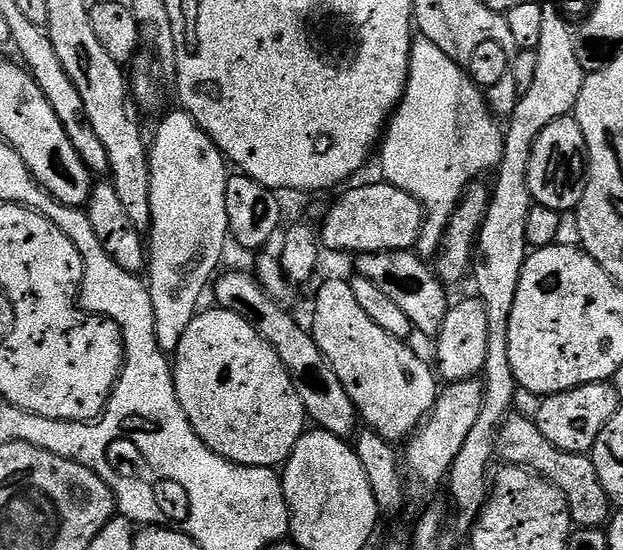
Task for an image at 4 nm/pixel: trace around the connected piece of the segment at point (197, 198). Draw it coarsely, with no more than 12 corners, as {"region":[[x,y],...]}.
{"region":[[182,110],[148,156],[147,285],[173,354],[229,244],[219,147]]}

